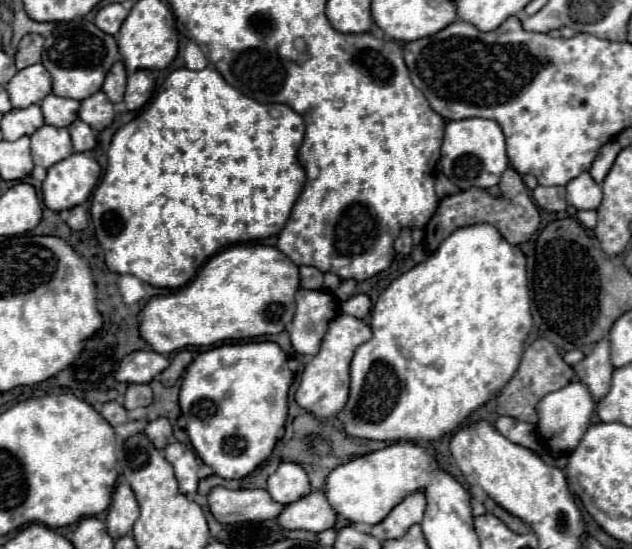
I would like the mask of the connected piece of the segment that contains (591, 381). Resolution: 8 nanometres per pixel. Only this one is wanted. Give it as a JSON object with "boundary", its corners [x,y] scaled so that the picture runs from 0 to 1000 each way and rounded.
{"boundary":[[[959,616],[949,619],[940,638],[908,667],[908,678],[915,692],[934,707],[937,721],[949,729],[965,710],[972,678],[972,667],[965,659],[965,623]]]}

